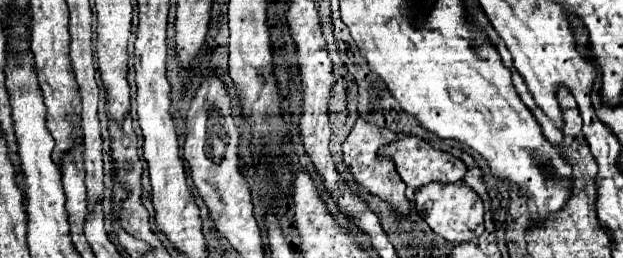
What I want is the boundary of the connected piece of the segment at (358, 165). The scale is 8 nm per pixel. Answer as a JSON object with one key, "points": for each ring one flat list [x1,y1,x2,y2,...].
{"points":[[358,117,350,135,346,137,342,149,344,149,344,163,352,169,354,173,354,179,362,185,362,189,378,195,380,199,388,201,392,205,392,209,398,213,398,215,406,215,410,211,408,207,408,199,404,195,406,191,406,185,404,181,400,179,400,175,396,173,396,167,392,163,392,159,388,157,380,157,378,149,382,145,388,145,392,141,396,141,398,137,402,137,404,133,394,133,394,131,388,131,388,127,376,127,374,123,368,123,364,117]]}

